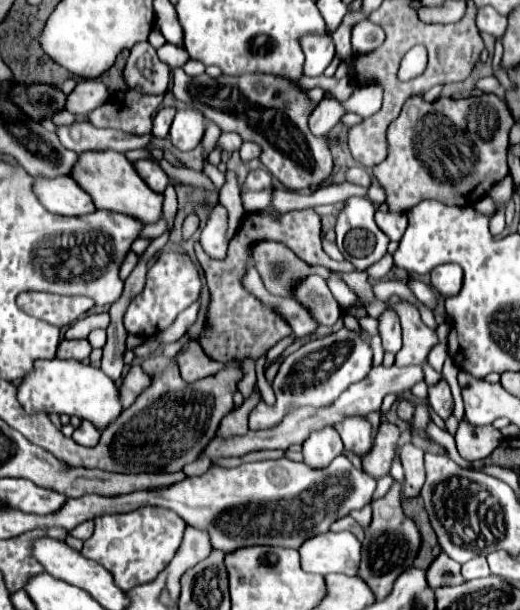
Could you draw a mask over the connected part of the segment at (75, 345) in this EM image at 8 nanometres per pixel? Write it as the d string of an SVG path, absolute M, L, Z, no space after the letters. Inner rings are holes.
M63 339L57 347L57 357L59 359L85 359L91 353L91 345L87 339Z

